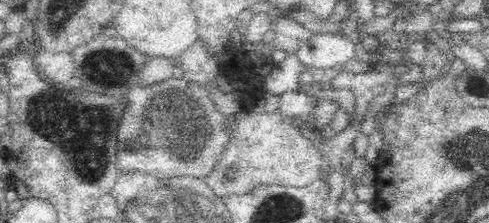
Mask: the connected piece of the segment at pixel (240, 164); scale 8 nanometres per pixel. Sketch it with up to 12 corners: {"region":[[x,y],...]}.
{"region":[[279,109],[233,118],[218,198],[262,184],[304,188],[331,171]]}

